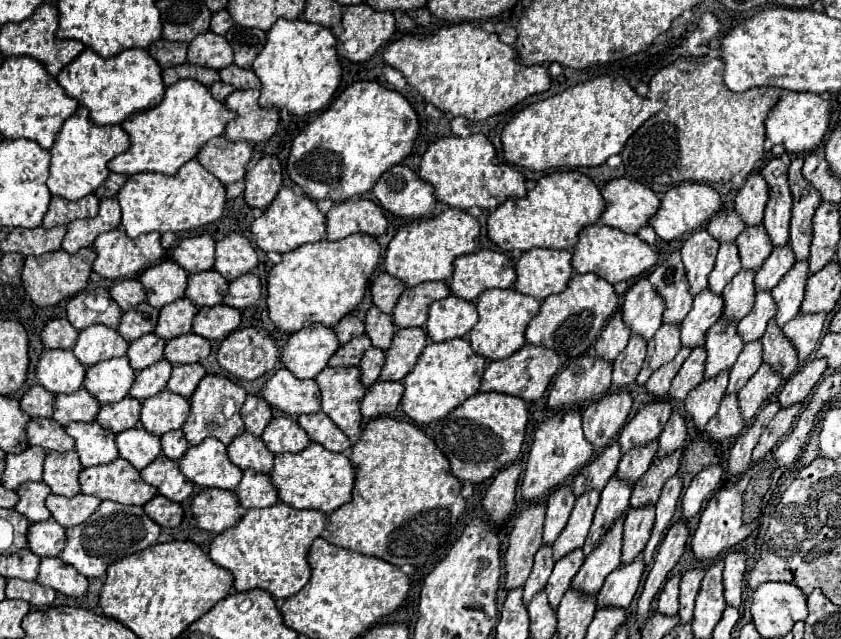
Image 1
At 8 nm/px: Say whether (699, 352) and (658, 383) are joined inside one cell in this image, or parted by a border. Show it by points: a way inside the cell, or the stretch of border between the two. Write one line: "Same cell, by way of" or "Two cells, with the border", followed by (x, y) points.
Two cells, with the border (667, 397), (671, 382), (682, 368), (682, 363), (690, 356), (692, 348)

